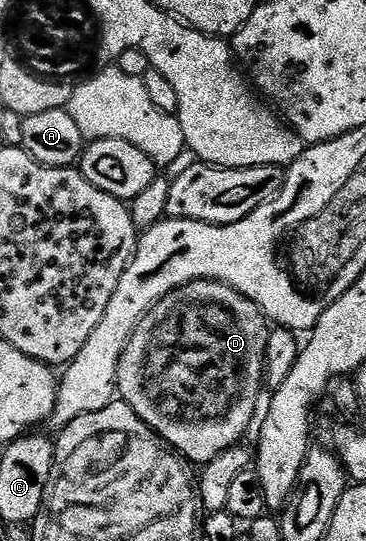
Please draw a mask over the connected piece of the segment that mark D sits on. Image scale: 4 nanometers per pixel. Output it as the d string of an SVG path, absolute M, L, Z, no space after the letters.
M193 279L188 285L178 287L172 293L164 296L151 311L146 312L146 316L143 319L138 321L136 329L132 333L132 337L128 341L124 353L120 357L117 394L120 396L121 402L127 403L136 413L136 417L140 417L140 421L148 424L183 459L189 461L191 464L198 463L197 465L210 463L220 453L239 446L243 442L242 438L245 437L246 430L250 427L250 422L254 419L254 414L256 414L255 419L259 414L258 398L261 397L262 391L264 392L266 346L268 345L268 337L271 330L271 324L268 322L266 316L262 314L262 310L252 301L248 301L248 297L244 297L236 289L232 289L228 285L217 283L211 279Z

